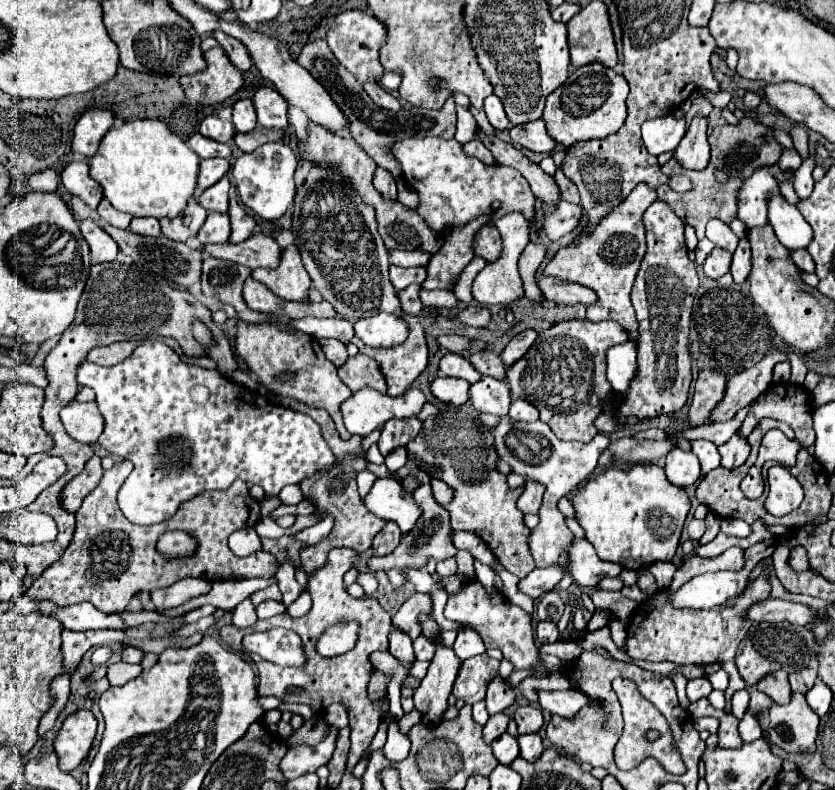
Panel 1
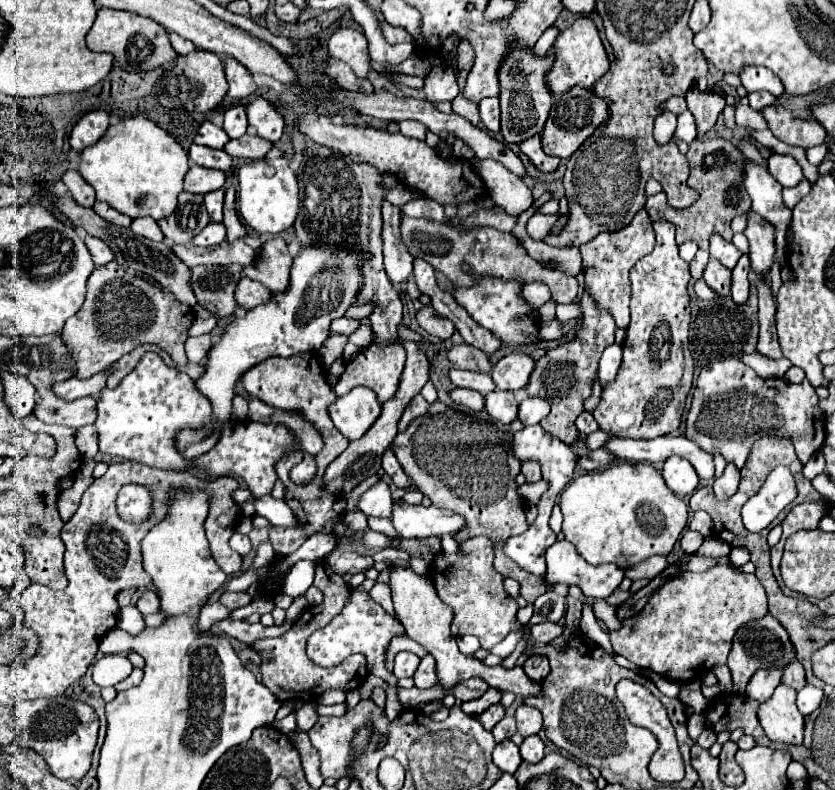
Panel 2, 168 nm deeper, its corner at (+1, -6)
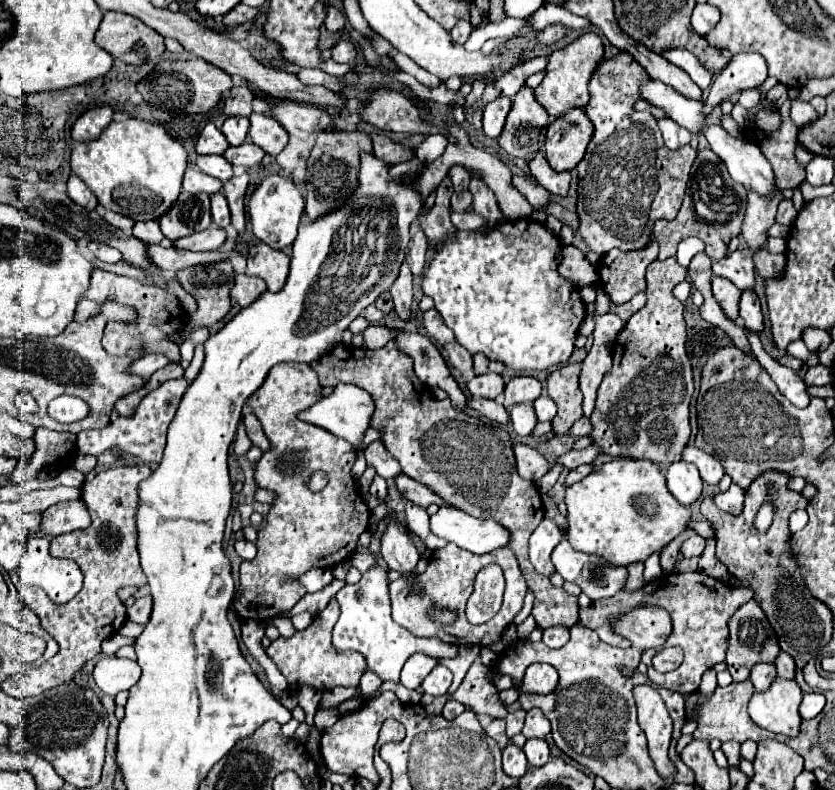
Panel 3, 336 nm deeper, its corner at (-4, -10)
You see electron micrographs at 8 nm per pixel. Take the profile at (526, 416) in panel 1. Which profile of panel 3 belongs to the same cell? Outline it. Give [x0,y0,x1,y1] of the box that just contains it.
[533,394,557,422]

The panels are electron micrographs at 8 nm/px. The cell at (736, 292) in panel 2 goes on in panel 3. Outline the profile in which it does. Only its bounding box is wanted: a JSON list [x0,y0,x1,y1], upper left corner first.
[739,290,763,332]

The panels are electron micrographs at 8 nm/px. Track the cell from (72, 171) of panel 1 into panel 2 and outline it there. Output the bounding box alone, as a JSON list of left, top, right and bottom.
[62,170,94,208]

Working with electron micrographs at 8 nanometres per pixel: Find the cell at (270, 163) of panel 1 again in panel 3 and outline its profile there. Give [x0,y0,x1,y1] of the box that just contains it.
[249,174,305,250]

